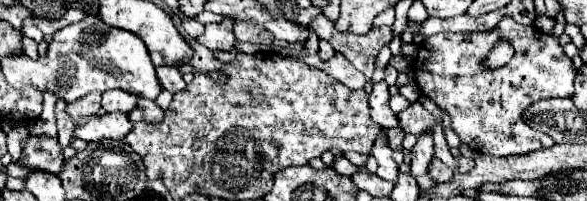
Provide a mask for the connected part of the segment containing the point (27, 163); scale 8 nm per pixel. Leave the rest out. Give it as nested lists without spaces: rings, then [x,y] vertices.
[[[31,136],[27,148],[21,154],[21,178],[27,176],[29,170],[45,170],[57,174],[63,166],[63,150],[57,140],[47,136]]]

